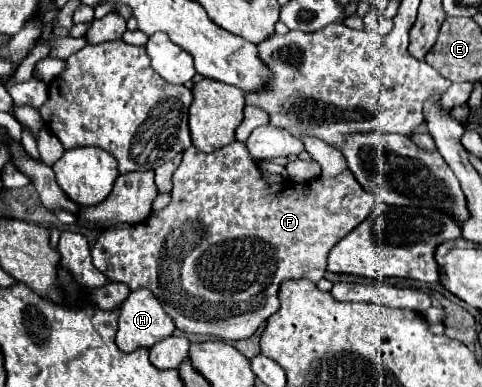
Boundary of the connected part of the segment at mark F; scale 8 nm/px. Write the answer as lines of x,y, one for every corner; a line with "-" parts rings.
232,142
230,146
224,146
220,150
214,150
210,154
202,154
194,146
188,148
182,154
180,166
172,174
172,184
174,184
174,188
172,188
172,202
164,210
154,212
150,218
146,218
144,222
138,222
138,224
134,224
130,228
108,228
96,240
96,244
92,246
92,262
112,282
124,282
124,284
130,286
130,290
136,290
140,286
150,288
154,292
154,296
160,300
160,304
164,306
164,310
174,318
176,328
180,328
182,332
188,332
188,334
216,334
216,336
226,338
226,340
244,340
244,338
250,338
258,330
258,326
262,322
266,322
278,310
278,286
284,280
308,278
312,282
318,282
326,274
330,250
344,236
348,236
368,216
368,212
376,204
376,198
358,184
358,180
352,176
350,170
344,170
336,178
314,182
310,194
304,194
304,188
306,188
304,184
294,184
294,182
268,184
264,178
260,178
258,166
256,166
256,162
252,162
252,158
248,156
248,150
244,148
242,142

